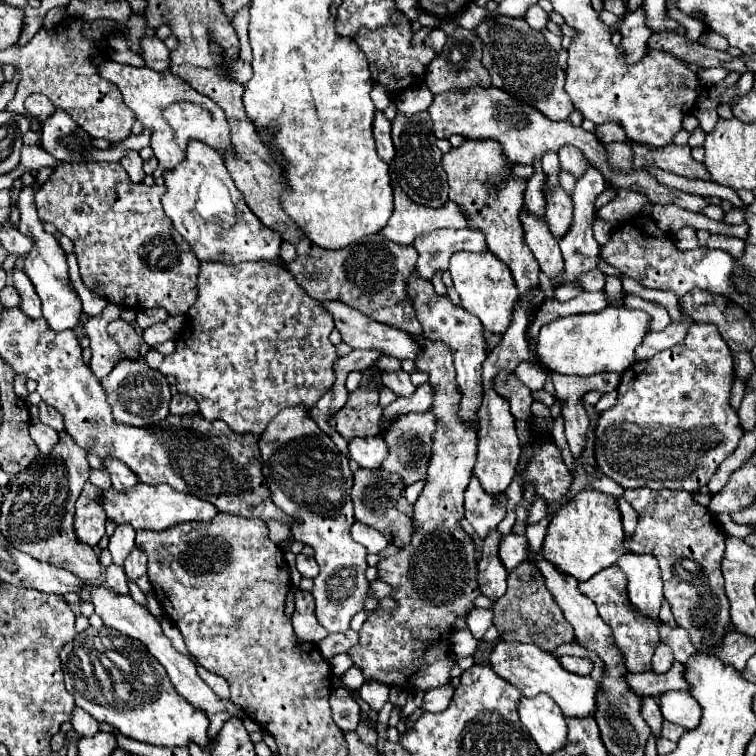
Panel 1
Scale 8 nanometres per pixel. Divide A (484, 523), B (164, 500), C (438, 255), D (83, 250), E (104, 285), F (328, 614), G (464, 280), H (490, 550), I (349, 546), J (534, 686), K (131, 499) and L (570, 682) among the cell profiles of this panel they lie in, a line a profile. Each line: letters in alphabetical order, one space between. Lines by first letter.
A
B K
C
D E
F I
G
H
J L

